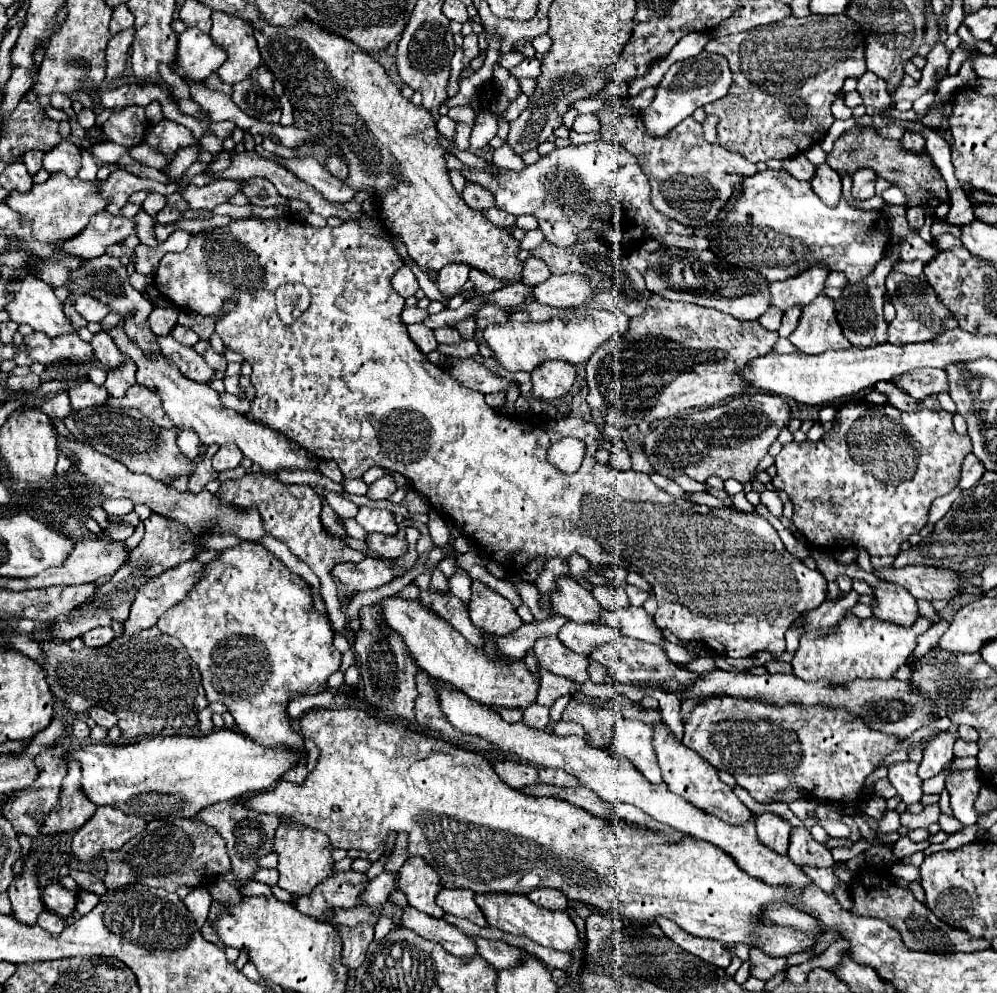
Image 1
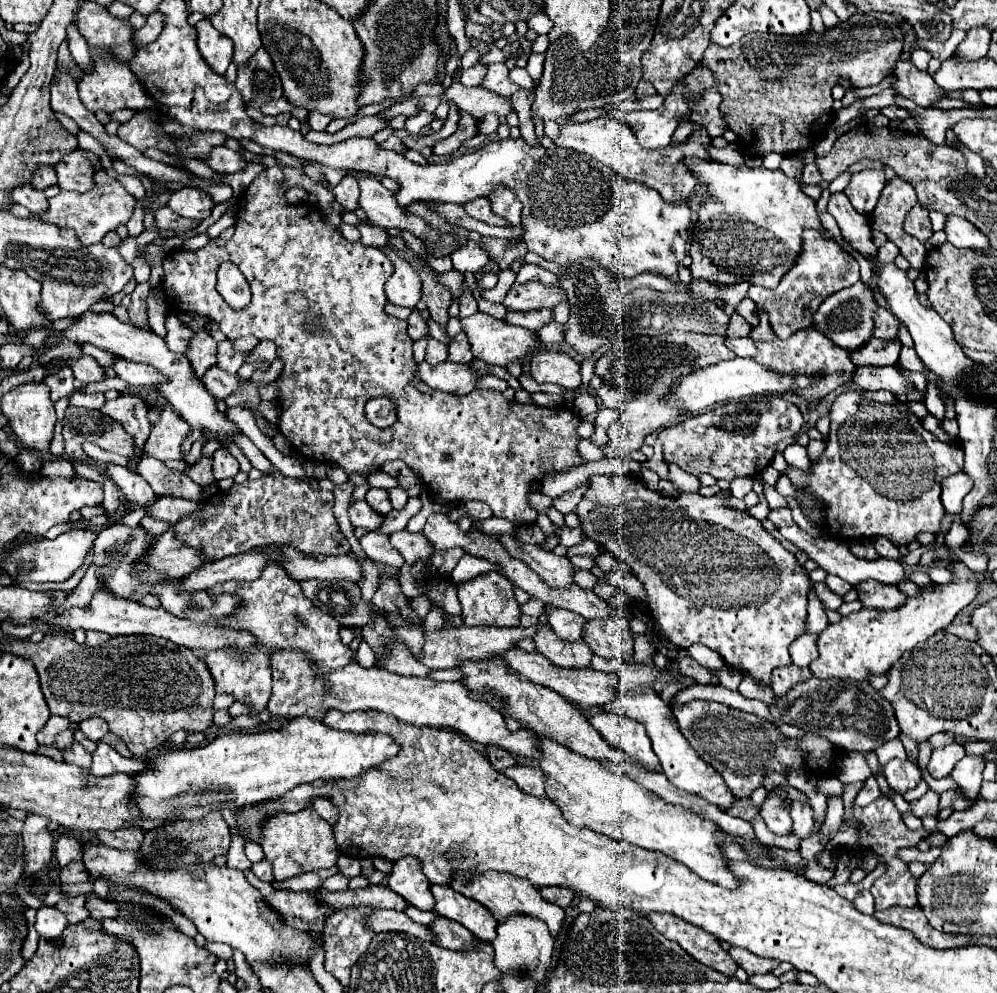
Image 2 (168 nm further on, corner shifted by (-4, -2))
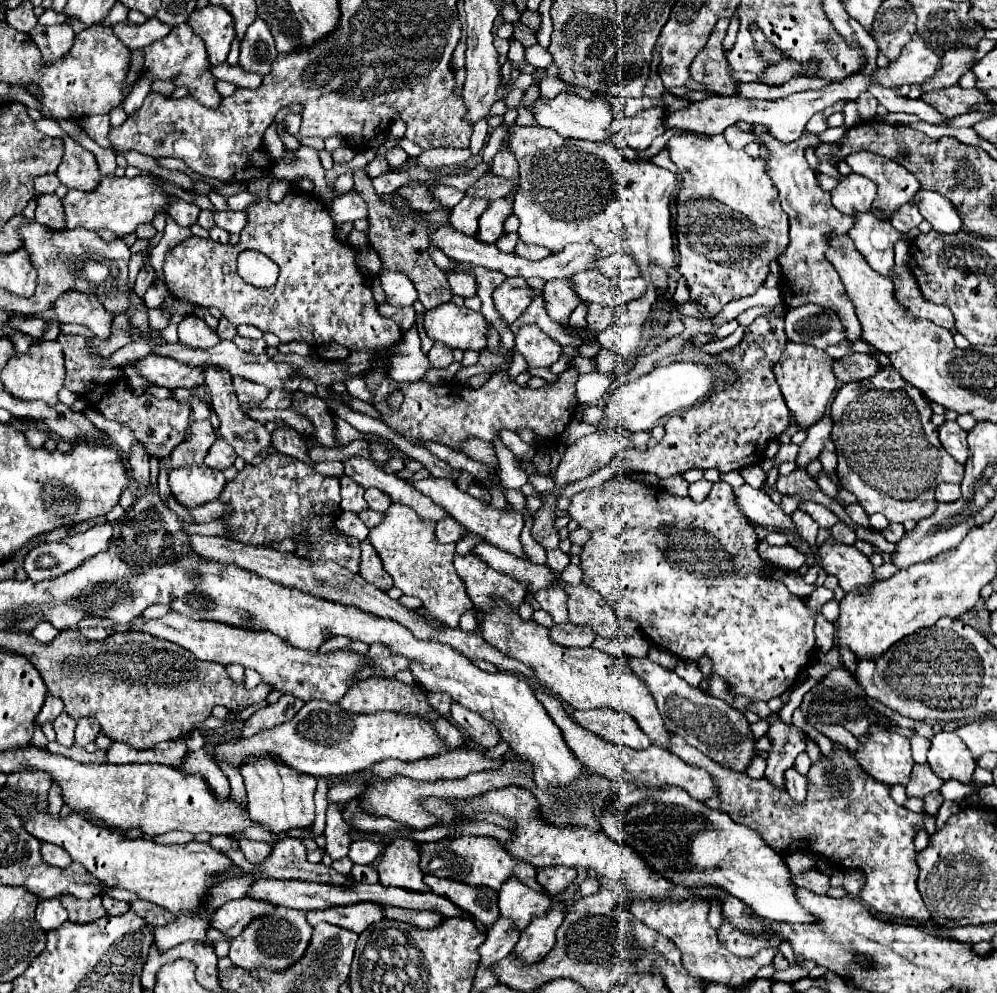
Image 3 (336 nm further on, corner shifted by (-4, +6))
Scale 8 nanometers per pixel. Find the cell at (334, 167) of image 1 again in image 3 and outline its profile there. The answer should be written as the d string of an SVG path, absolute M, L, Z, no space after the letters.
M345 193L329 205L329 213L331 213L335 225L339 227L345 221L367 219L367 203L357 193Z

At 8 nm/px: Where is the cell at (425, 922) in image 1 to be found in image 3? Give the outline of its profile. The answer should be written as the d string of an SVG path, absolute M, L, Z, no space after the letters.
M353 903L353 905L339 905L339 907L327 907L327 909L315 909L307 911L309 925L317 925L321 921L333 923L337 927L363 933L365 927L369 927L375 921L381 921L381 909L375 903Z

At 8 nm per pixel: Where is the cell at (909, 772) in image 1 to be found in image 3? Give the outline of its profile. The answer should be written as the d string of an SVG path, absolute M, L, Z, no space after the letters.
M879 725L869 727L867 735L863 735L859 739L859 747L855 751L855 759L863 767L865 773L869 773L873 779L877 779L881 783L887 783L887 785L895 785L895 783L905 785L909 781L911 769L915 765L915 761L911 757L911 745L909 745L907 737L903 737L899 731L893 731L893 729L887 729L887 727L879 727Z

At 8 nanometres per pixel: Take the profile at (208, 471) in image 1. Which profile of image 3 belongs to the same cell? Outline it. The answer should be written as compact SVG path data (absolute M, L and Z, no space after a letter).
M209 419L203 421L193 421L189 427L187 441L183 441L167 459L167 465L179 467L179 465L189 465L189 463L203 463L209 447L215 443L215 431L209 423Z

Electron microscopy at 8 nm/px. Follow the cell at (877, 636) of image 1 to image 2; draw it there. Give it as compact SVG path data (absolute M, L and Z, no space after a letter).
M965 565L961 567L953 567L953 577L955 581L949 585L939 585L933 593L923 589L923 595L917 599L909 597L909 603L905 603L905 607L899 607L897 611L873 611L873 609L861 609L859 613L847 615L843 617L839 623L829 625L819 637L817 637L817 651L819 657L809 665L811 673L819 679L829 679L829 677L837 677L837 679L853 679L853 681L867 681L871 675L887 675L889 669L897 663L897 659L905 653L911 651L917 643L923 643L925 639L929 639L931 635L935 635L937 631L941 631L943 627L947 627L955 615L967 607L975 595L977 595L977 579L973 577L971 569L967 569Z

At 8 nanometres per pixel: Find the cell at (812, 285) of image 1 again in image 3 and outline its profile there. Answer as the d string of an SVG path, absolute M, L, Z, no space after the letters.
M753 125L753 133L757 135L757 143L767 149L765 171L773 179L779 189L779 201L783 211L789 215L789 245L779 257L781 265L781 291L787 307L799 307L807 303L821 305L831 309L843 321L847 331L847 339L855 341L861 337L861 325L855 315L855 305L845 293L845 287L833 271L833 265L825 259L825 231L849 231L853 227L853 217L843 215L831 205L831 195L823 191L815 179L815 171L809 167L803 151L807 145L819 145L817 135L803 135L793 143L781 143L775 139L767 127Z

